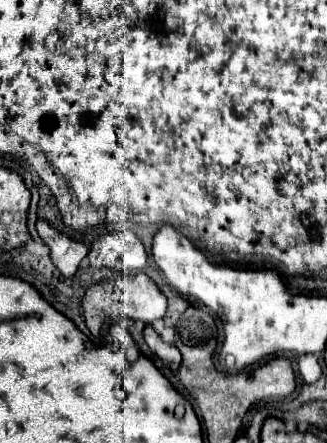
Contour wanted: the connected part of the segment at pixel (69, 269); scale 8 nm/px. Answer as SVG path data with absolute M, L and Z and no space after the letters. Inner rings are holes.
M38 221L36 231L42 237L42 241L50 247L50 259L60 269L60 273L64 277L74 277L80 261L88 255L88 247L84 243L78 243L62 233L58 233L46 221Z

